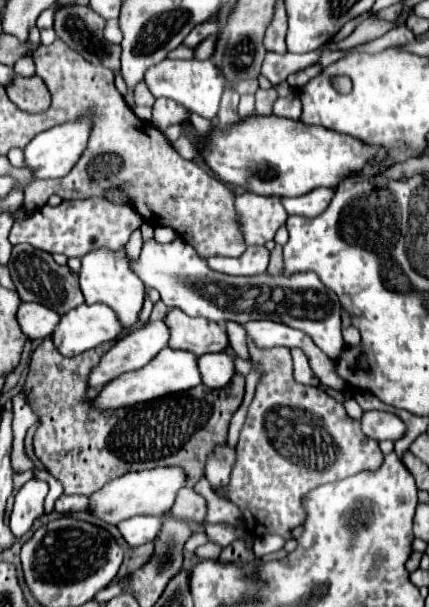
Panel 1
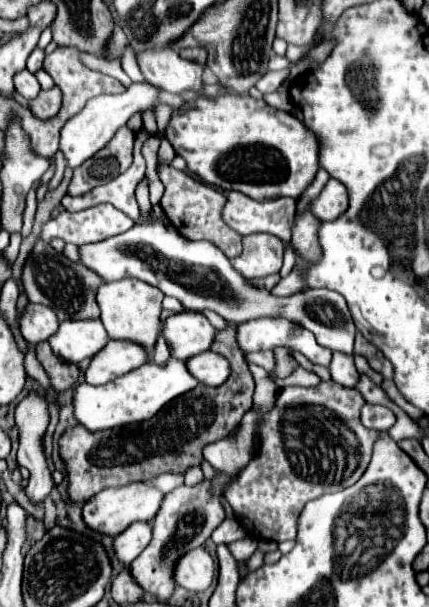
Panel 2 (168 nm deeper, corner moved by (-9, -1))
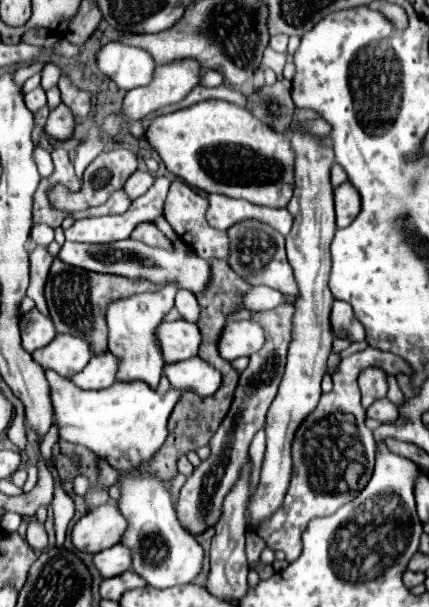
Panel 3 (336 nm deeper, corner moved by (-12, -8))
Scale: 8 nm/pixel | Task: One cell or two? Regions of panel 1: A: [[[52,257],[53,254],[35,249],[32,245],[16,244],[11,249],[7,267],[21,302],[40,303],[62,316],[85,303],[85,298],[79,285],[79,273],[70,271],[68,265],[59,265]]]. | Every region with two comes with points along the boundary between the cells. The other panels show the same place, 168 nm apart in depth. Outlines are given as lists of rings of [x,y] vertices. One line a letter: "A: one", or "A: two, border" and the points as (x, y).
A: one

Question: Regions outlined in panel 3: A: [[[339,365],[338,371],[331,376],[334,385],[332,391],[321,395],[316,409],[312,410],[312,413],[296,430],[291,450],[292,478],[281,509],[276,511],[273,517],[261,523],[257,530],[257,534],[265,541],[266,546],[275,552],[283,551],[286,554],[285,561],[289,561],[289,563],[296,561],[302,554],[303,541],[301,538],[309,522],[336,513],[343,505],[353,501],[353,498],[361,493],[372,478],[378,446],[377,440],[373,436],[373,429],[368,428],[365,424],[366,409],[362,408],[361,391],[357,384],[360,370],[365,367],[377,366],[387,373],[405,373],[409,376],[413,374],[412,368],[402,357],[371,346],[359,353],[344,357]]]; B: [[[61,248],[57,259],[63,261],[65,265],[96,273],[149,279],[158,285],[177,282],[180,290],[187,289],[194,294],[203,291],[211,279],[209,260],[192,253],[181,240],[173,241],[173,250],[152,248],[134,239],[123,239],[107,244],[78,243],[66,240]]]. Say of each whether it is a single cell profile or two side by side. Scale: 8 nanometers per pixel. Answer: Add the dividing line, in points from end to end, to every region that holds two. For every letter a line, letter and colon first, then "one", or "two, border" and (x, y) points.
A: one
B: one

